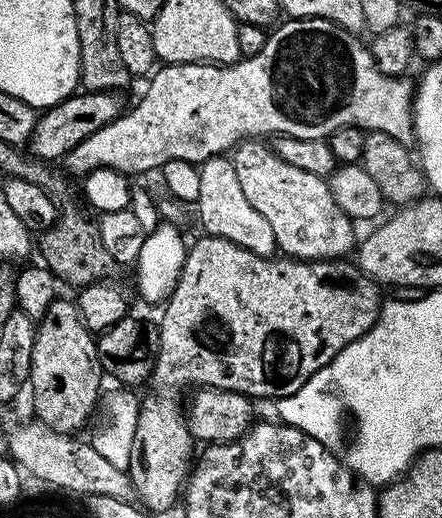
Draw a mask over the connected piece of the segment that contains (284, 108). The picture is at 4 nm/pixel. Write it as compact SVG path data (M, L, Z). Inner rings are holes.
M293 17L281 20L267 34L265 45L256 55L241 56L233 65L210 65L199 61L185 65L161 64L151 74L148 90L141 95L140 102L106 127L94 131L94 135L82 139L78 147L63 157L63 168L77 179L87 177L96 169L114 169L125 175L148 173L159 165L160 168L167 166L170 161L206 163L212 157L227 154L245 138L263 138L263 133L294 139L326 139L347 125L411 142L414 137L413 82L411 85L404 81L408 79L403 76L388 77L376 65L371 48L356 37L359 36L353 30L343 29L325 17Z

